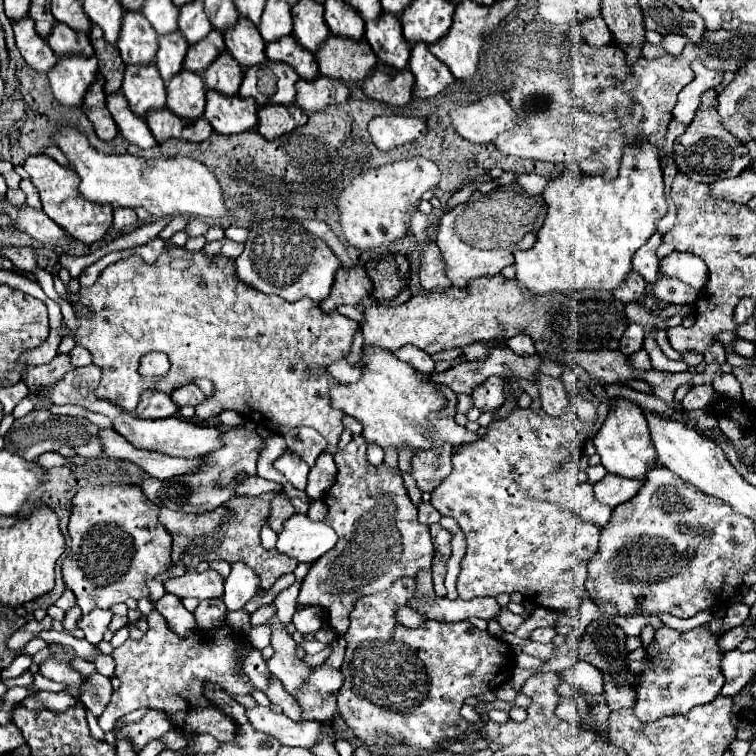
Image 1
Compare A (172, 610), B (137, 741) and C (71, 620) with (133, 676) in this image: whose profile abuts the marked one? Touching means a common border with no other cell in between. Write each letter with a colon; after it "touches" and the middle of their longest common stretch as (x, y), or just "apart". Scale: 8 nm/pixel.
A: touches (169, 626)
B: touches (165, 716)
C: apart

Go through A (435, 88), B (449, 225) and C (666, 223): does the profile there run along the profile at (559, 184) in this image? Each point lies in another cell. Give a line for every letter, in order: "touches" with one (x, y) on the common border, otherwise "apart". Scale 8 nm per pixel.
A: apart
B: touches (545, 203)
C: touches (661, 217)

